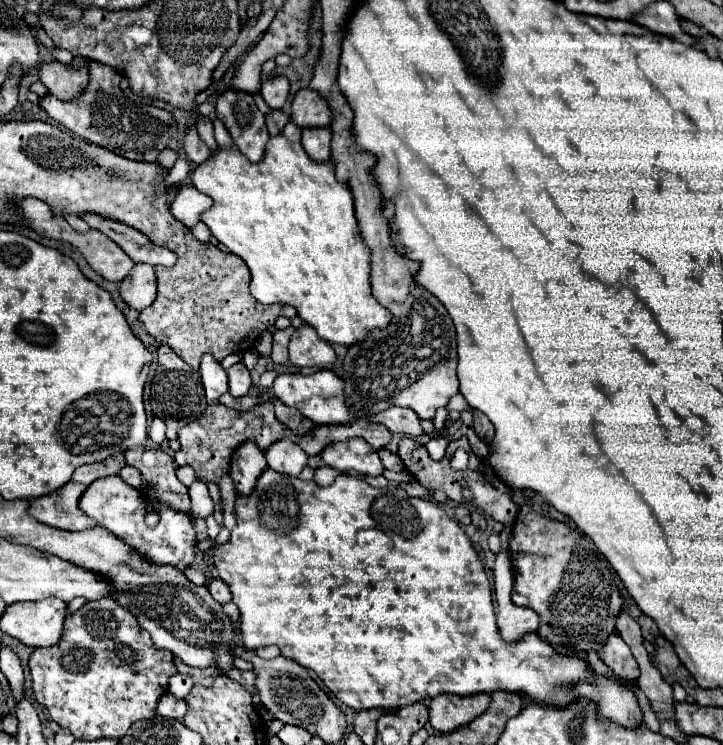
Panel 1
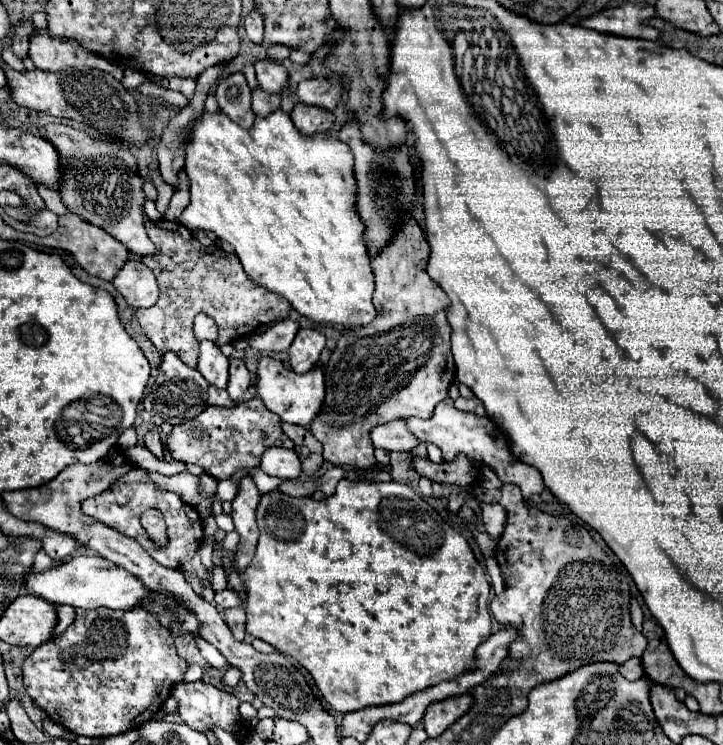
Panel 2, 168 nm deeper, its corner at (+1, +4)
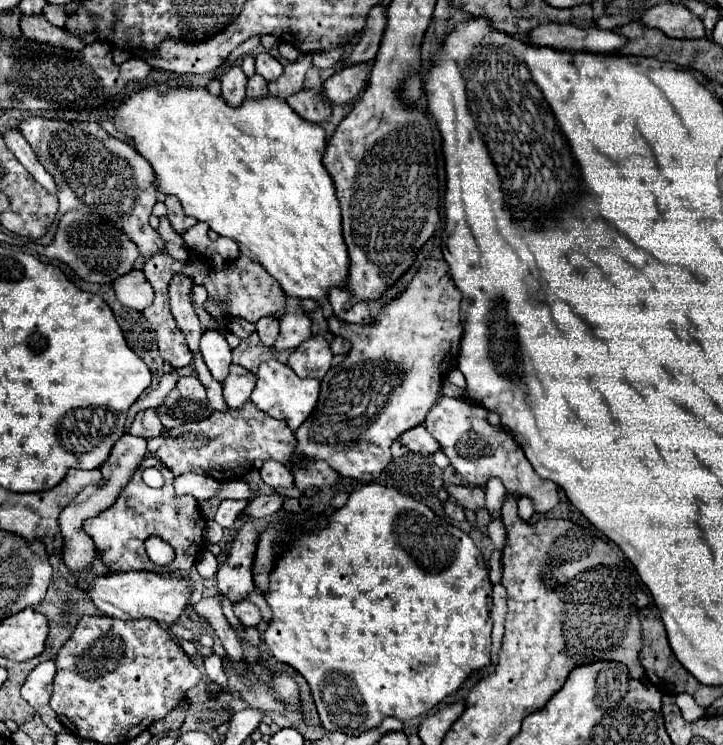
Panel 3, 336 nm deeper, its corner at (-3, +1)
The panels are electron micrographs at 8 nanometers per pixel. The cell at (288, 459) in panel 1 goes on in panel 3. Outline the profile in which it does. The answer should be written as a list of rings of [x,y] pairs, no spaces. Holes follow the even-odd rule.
[[[267,460],[259,470],[263,482],[275,490],[279,488],[291,488],[293,486],[293,472],[283,462]]]

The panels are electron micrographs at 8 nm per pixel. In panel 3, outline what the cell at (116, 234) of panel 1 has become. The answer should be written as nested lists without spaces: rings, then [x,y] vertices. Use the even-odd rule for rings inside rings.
[[[31,116],[21,122],[19,130],[31,144],[33,152],[37,152],[39,162],[47,168],[47,172],[53,176],[53,180],[59,188],[59,192],[57,192],[59,216],[63,216],[65,212],[71,212],[71,210],[97,214],[103,220],[109,220],[117,230],[127,234],[131,238],[131,242],[139,248],[139,254],[145,258],[149,258],[155,252],[165,248],[163,238],[149,224],[151,208],[157,202],[157,190],[153,186],[155,172],[153,172],[151,164],[135,148],[131,148],[129,144],[107,134],[97,122],[59,122],[59,120],[45,120],[45,118]]]

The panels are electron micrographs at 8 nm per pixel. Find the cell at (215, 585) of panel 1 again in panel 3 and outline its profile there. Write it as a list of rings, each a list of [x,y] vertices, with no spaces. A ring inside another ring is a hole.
[[[239,600],[233,606],[233,614],[241,620],[243,626],[257,626],[261,620],[261,612],[255,604],[251,604],[249,600]]]

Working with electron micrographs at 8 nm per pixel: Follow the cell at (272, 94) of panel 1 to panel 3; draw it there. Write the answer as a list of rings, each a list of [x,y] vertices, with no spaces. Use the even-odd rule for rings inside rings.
[[[261,52],[255,56],[255,72],[261,74],[267,82],[273,82],[283,74],[283,66],[271,54]]]

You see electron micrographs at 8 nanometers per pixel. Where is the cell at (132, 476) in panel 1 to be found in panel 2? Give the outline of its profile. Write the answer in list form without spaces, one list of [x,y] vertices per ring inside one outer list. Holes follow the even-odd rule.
[[[155,471],[149,473],[151,475],[151,481],[155,481],[159,487],[163,489],[169,489],[173,493],[177,493],[183,501],[187,501],[191,507],[197,507],[199,505],[199,497],[201,497],[201,489],[199,489],[199,477],[191,475],[191,473],[179,473],[179,475],[173,475],[173,477],[163,477]]]

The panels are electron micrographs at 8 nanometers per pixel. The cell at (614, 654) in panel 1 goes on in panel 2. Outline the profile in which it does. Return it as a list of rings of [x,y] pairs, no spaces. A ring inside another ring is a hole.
[[[629,659],[625,665],[621,665],[621,675],[629,681],[635,681],[639,677],[643,677],[643,667],[641,667],[641,661],[639,659]]]

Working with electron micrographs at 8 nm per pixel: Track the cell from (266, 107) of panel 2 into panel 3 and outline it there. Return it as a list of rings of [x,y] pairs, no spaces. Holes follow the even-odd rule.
[[[253,74],[247,82],[247,96],[249,98],[265,98],[269,94],[267,80],[263,80],[259,74]]]

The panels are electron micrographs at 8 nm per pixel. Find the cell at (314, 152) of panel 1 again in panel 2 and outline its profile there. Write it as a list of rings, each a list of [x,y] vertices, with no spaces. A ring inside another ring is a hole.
[[[295,103],[293,111],[291,111],[291,119],[293,119],[295,127],[305,135],[327,133],[333,127],[333,113],[327,109],[319,109],[315,105]]]

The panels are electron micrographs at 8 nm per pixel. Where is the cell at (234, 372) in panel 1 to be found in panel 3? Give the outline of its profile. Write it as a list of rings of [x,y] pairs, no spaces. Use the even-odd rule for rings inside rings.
[[[231,364],[229,376],[223,382],[223,396],[225,396],[227,406],[229,408],[241,408],[249,400],[253,388],[255,388],[255,380],[257,378],[253,372],[249,372],[243,366]]]

